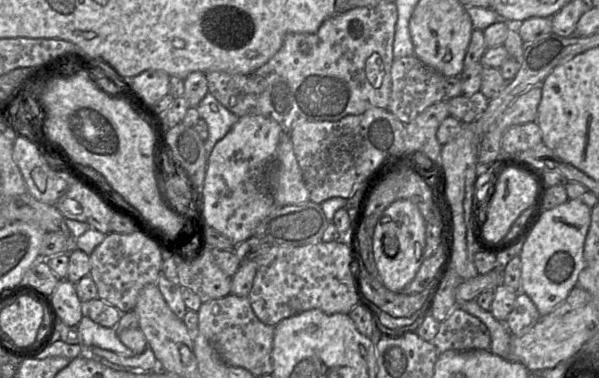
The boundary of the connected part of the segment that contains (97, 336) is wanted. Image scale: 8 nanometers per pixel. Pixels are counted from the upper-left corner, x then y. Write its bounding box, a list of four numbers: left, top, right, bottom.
[77,316,136,357]

